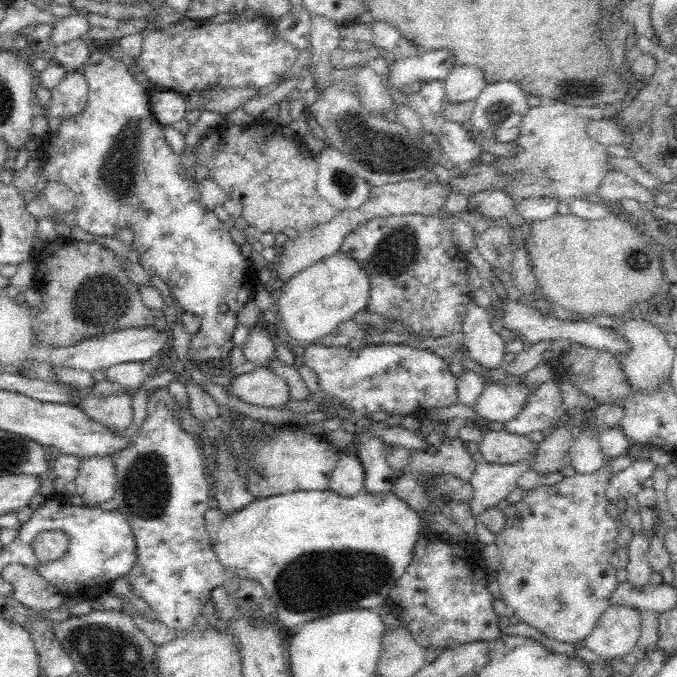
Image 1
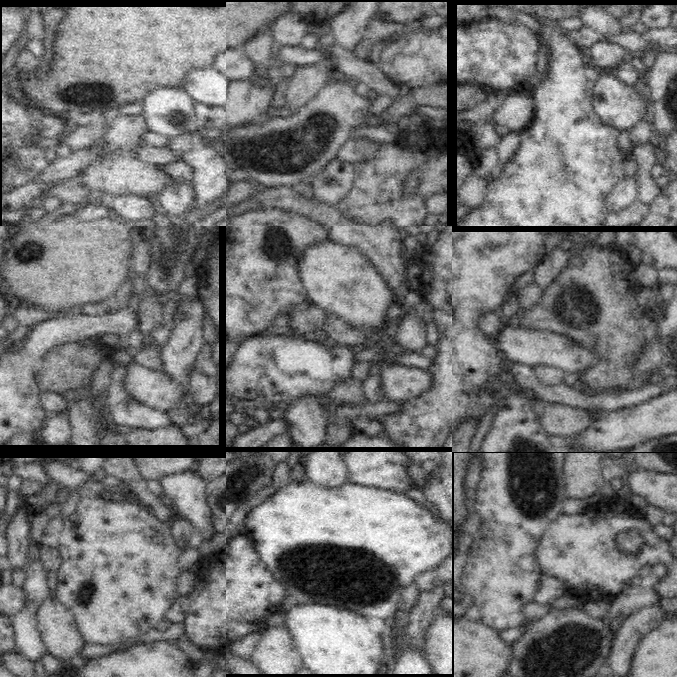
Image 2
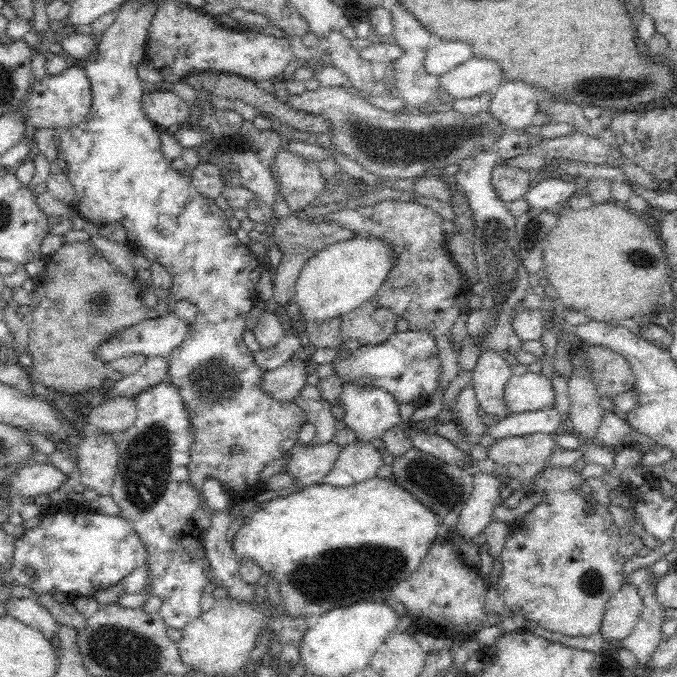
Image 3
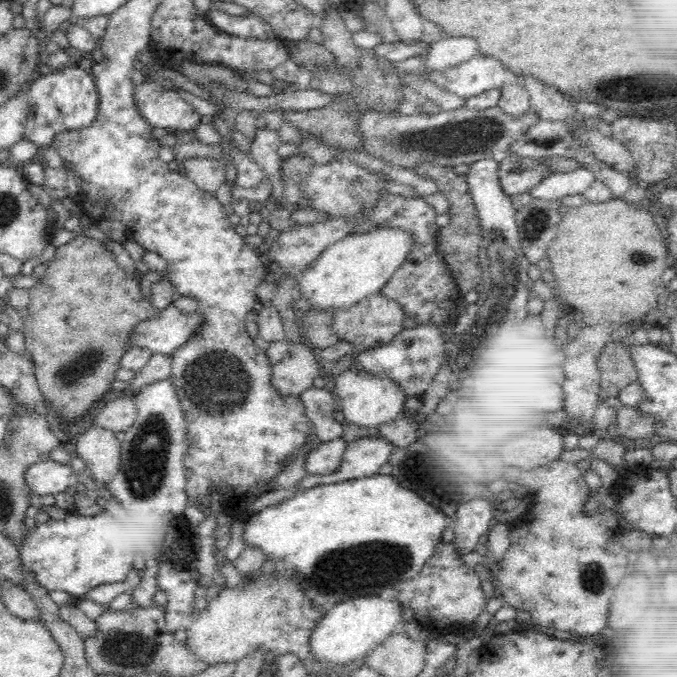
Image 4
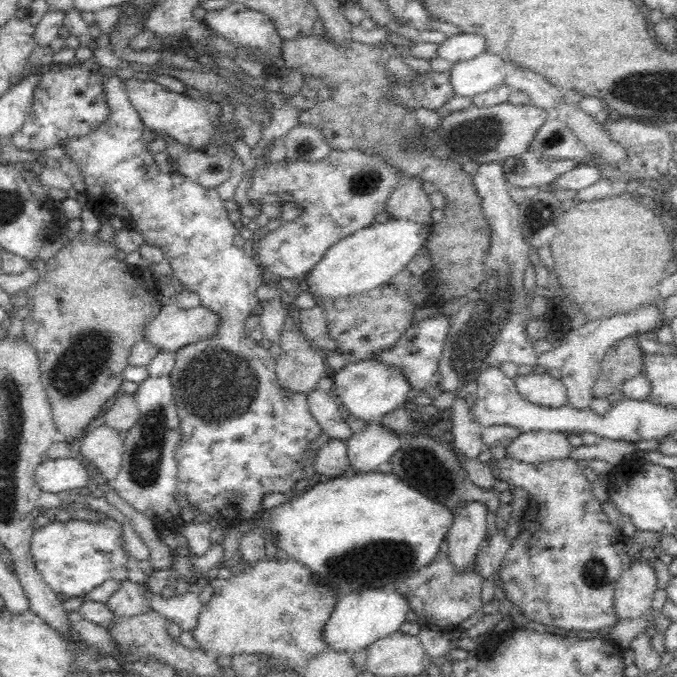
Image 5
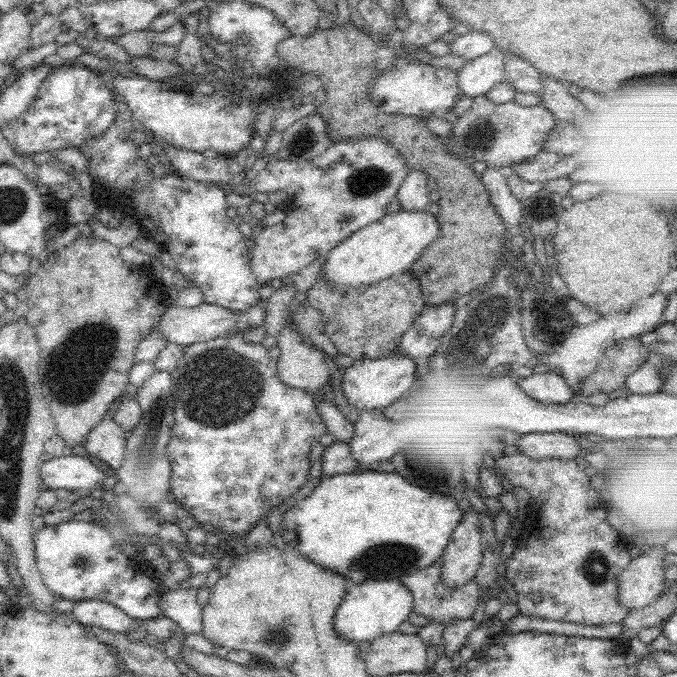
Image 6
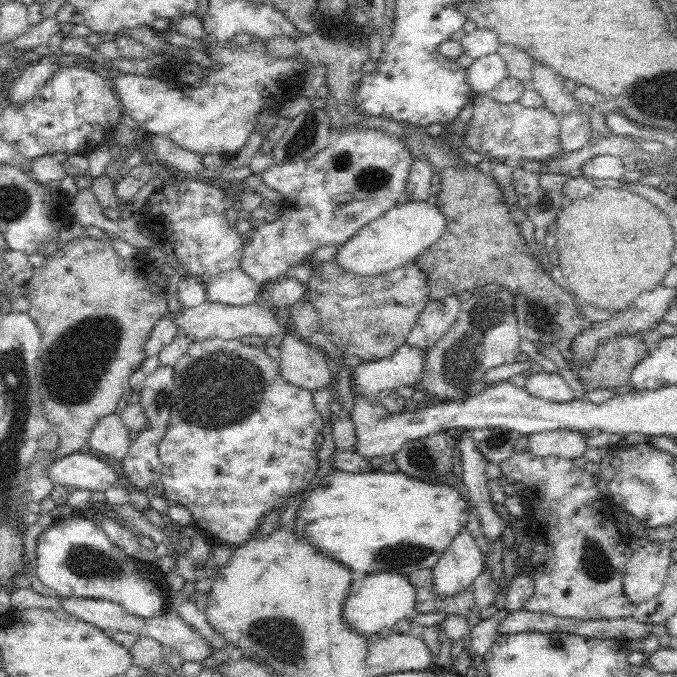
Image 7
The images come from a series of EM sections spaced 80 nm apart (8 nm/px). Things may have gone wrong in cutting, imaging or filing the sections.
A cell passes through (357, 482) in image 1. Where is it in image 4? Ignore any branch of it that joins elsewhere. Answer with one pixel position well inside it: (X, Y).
(363, 457)

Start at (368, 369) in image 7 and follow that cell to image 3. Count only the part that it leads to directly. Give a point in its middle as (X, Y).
(370, 409)

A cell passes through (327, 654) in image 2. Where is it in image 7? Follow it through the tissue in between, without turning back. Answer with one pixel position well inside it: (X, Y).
(377, 600)

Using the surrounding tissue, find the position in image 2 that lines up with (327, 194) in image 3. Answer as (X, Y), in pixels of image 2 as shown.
(344, 196)

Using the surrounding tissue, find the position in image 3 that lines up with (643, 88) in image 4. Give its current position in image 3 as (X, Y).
(643, 88)

